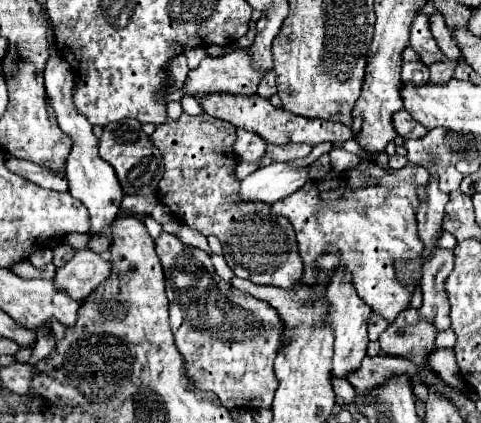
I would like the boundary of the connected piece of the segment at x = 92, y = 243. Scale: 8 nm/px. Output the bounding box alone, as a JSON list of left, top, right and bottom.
[87,233,111,253]

